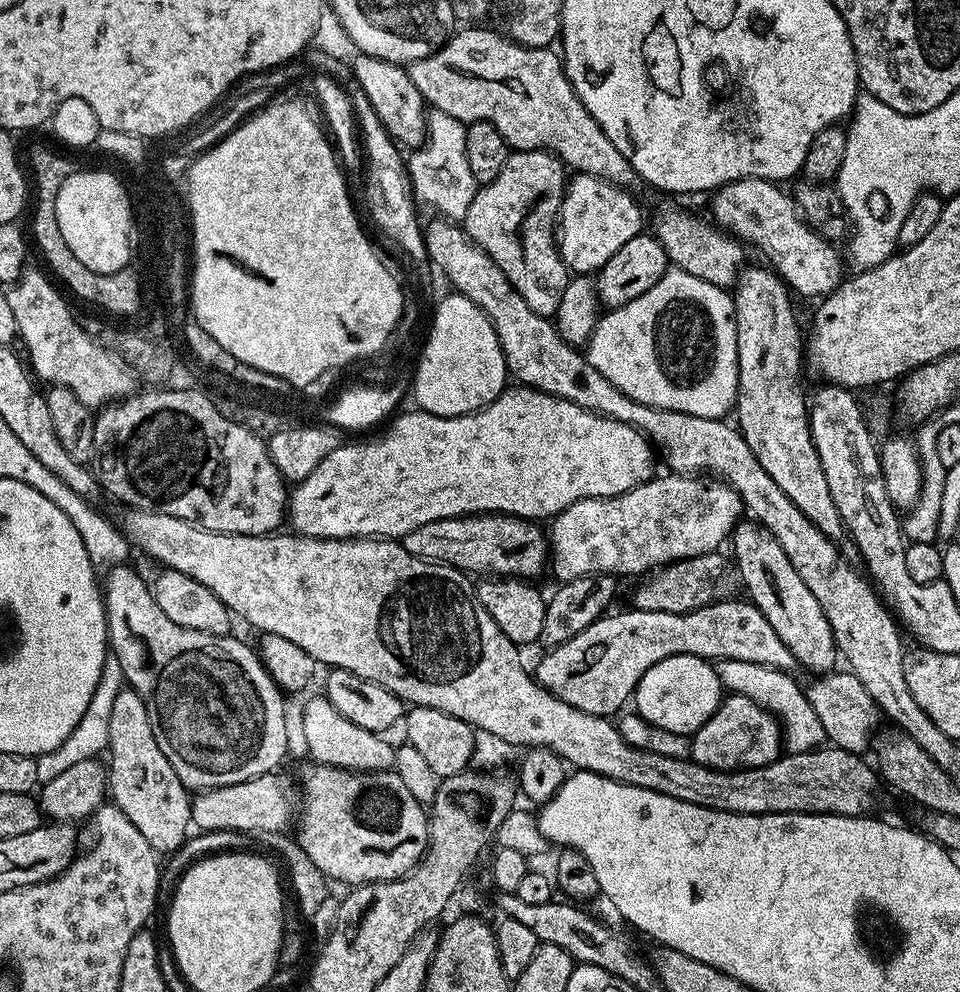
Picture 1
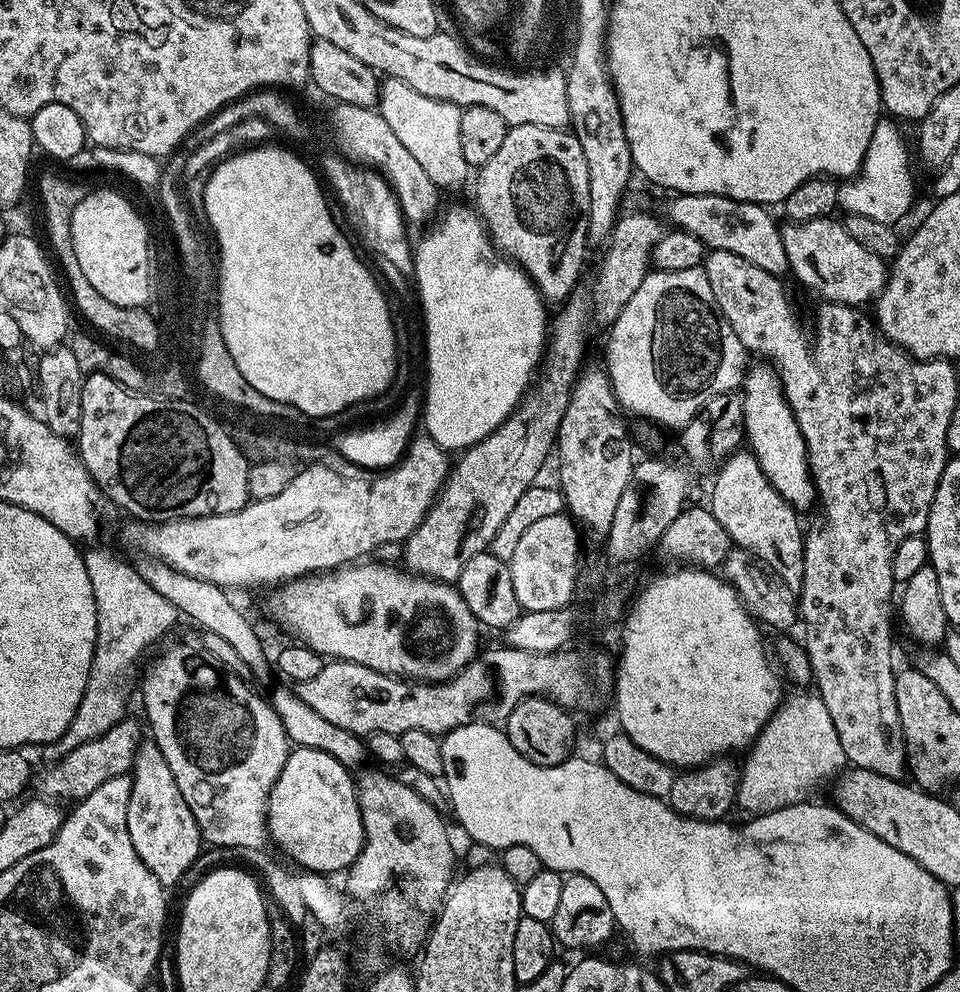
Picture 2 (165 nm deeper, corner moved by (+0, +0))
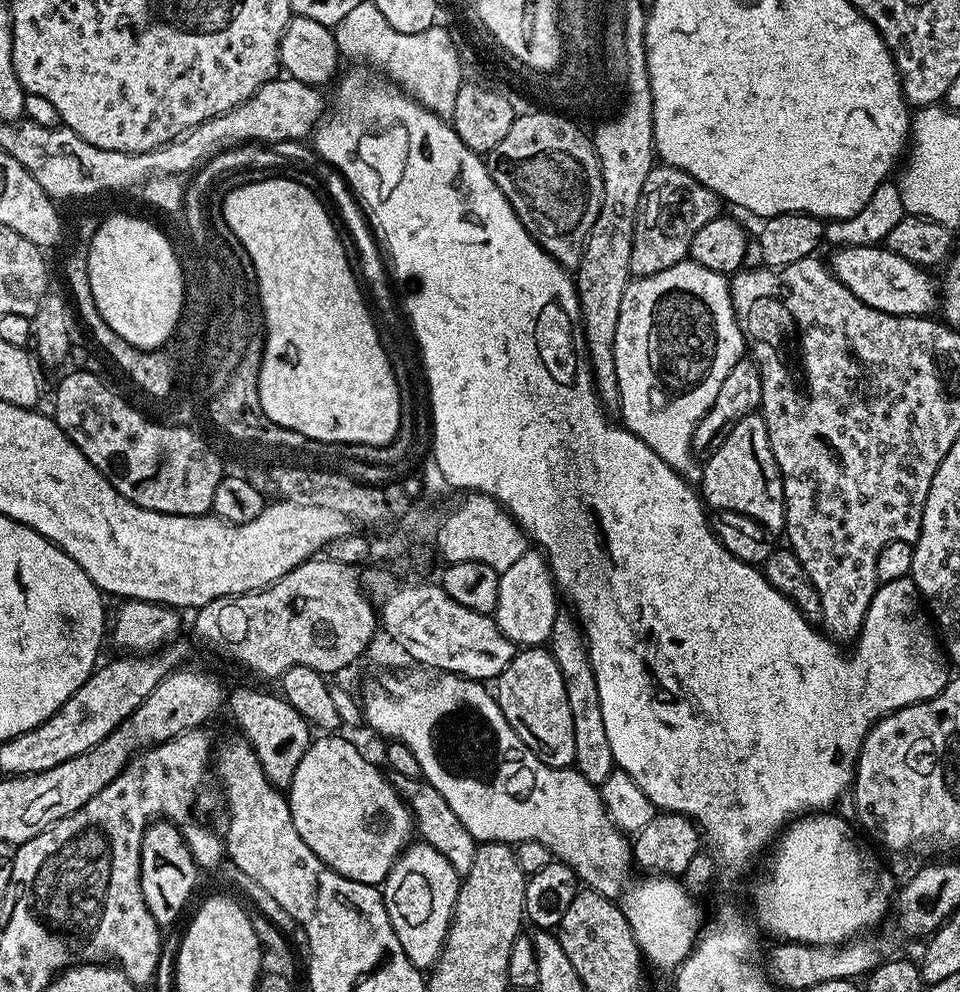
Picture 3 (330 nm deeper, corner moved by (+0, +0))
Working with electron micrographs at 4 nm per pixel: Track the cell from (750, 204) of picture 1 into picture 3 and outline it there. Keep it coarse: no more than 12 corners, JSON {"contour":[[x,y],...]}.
{"contour":[[886,246],[837,247],[832,272],[866,306],[928,316],[938,284]]}

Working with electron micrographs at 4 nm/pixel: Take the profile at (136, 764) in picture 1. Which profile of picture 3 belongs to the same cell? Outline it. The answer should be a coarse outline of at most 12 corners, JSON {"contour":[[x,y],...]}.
{"contour":[[167,818],[144,831],[142,898],[161,926],[184,912],[197,857]]}

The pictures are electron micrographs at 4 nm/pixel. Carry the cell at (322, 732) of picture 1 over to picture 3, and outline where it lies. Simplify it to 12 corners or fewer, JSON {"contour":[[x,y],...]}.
{"contour":[[409,843],[384,879],[390,926],[414,967],[444,949],[461,879]]}

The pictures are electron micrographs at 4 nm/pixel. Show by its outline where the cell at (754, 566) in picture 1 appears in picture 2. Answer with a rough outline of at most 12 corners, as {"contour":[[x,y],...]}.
{"contour":[[748,450],[719,465],[710,507],[733,545],[788,588],[804,573],[801,513]]}

